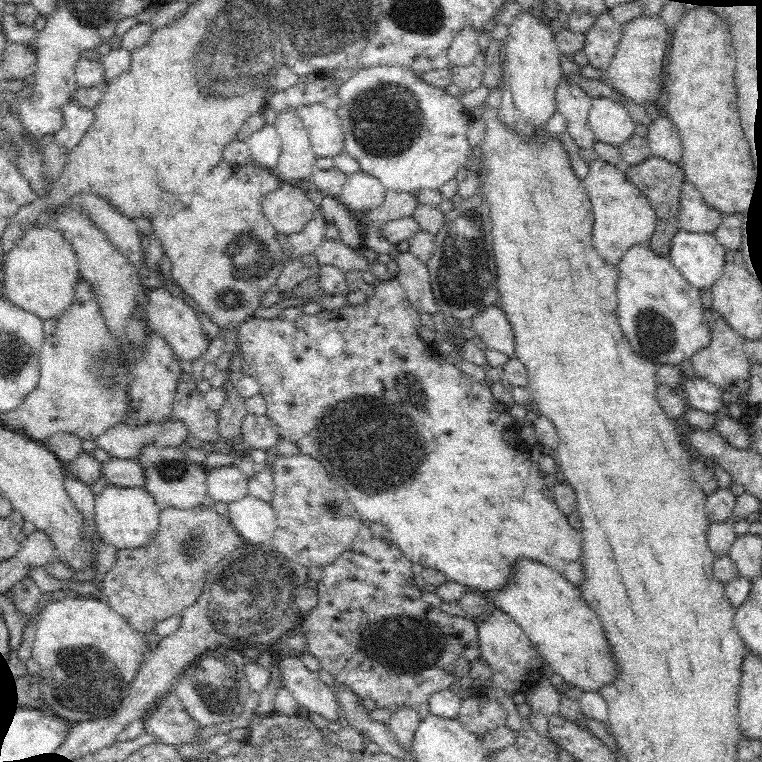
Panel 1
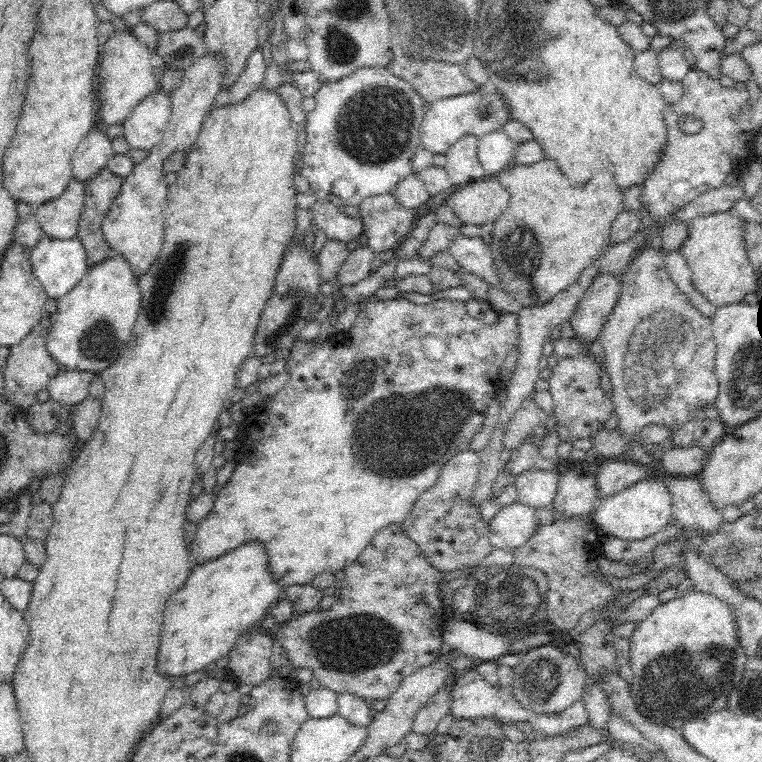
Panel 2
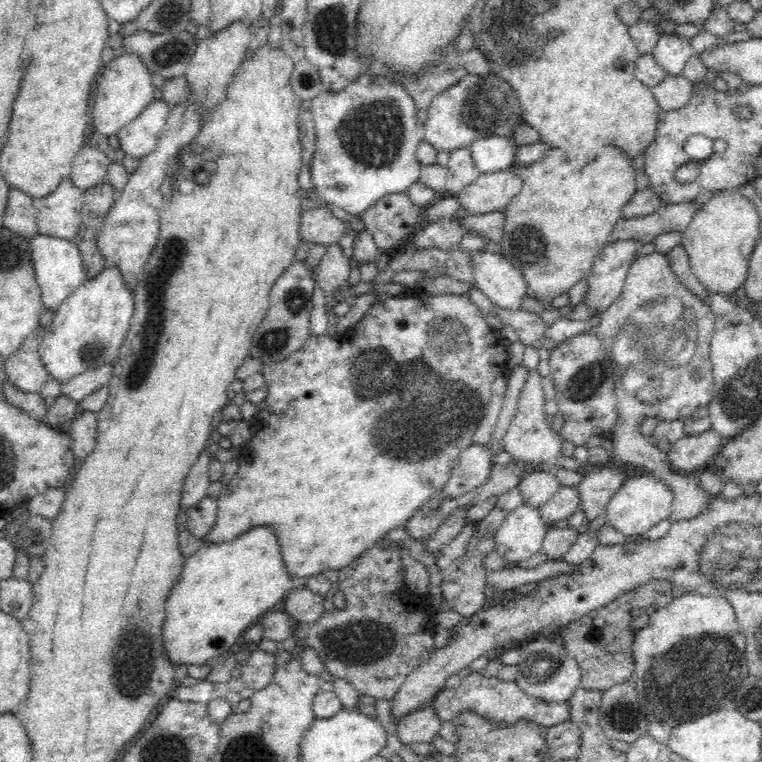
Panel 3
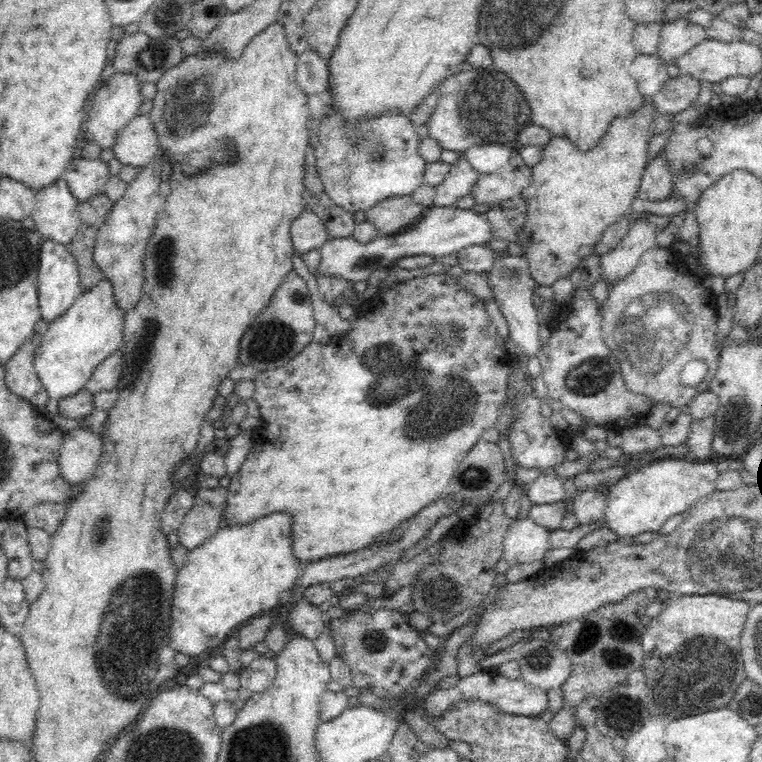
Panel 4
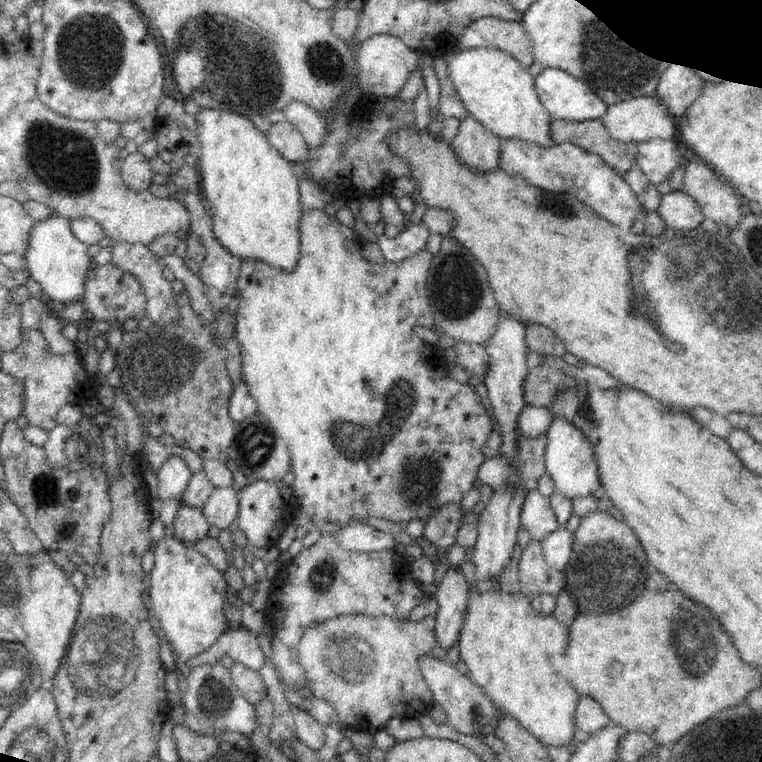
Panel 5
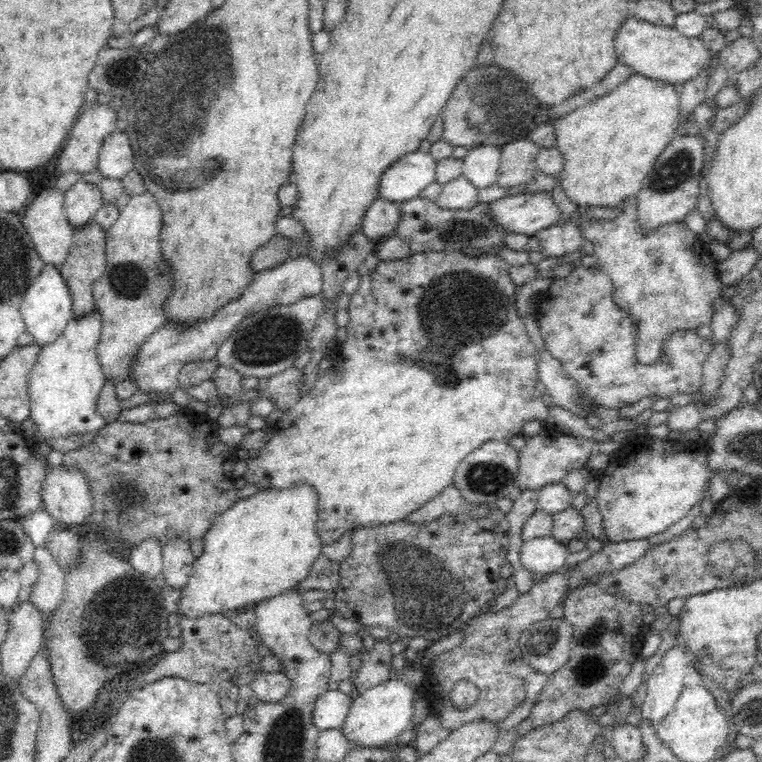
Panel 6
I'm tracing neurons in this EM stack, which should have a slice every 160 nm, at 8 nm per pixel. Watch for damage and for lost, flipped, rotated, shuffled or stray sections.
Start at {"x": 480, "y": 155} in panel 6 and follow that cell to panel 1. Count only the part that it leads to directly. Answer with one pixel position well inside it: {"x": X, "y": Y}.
{"x": 264, "y": 146}

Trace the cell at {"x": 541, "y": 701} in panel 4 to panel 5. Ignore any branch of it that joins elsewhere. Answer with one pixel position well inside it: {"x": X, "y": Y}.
{"x": 51, "y": 381}

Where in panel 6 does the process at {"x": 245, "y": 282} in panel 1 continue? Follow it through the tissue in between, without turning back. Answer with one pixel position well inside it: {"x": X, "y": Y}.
{"x": 609, "y": 146}

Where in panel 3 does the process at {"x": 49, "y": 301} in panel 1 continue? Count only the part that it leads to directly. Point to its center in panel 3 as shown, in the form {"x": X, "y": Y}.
{"x": 724, "y": 232}

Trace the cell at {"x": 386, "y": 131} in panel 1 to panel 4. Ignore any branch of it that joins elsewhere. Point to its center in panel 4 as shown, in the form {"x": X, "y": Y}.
{"x": 380, "y": 159}

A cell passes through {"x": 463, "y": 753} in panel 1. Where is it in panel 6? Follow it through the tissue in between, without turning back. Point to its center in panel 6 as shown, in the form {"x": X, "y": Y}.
{"x": 379, "y": 716}

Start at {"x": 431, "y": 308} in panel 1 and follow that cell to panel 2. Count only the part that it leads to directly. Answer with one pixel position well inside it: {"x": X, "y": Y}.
{"x": 357, "y": 267}

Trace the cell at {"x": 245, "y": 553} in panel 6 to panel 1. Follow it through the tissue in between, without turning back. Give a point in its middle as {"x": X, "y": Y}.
{"x": 565, "y": 633}

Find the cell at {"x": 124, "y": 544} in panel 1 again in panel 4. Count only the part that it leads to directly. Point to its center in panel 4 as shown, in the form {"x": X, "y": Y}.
{"x": 641, "y": 503}

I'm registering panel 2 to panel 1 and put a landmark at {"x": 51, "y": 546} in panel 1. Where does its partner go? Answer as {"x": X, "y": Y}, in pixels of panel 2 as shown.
{"x": 710, "y": 546}

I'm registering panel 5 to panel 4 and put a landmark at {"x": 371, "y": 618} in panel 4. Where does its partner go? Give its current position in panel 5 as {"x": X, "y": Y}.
{"x": 159, "y": 296}

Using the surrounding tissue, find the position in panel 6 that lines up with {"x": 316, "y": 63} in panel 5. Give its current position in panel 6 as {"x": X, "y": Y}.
{"x": 100, "y": 543}

